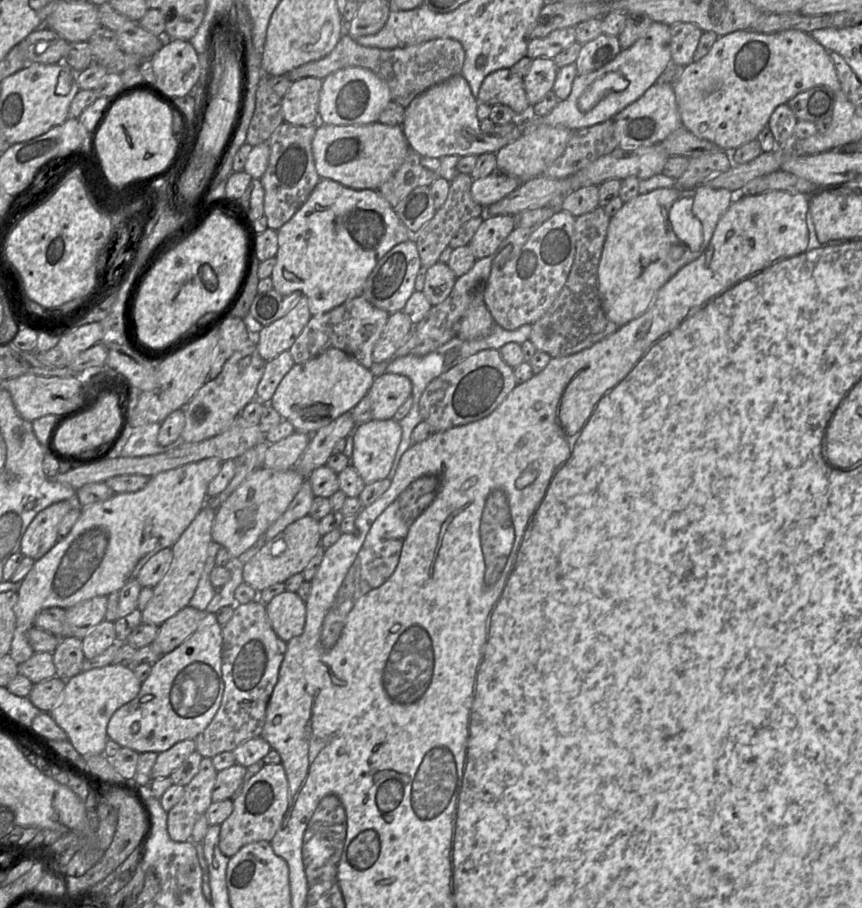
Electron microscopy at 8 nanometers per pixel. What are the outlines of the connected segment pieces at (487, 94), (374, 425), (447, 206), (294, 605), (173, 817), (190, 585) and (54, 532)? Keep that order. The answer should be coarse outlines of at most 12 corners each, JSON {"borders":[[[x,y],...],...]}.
{"borders":[[[509,68],[486,76],[477,99],[530,112],[523,77]],[[394,418],[353,433],[350,465],[365,484],[385,479],[402,437]],[[459,173],[434,217],[415,234],[423,267],[441,253],[464,223],[484,221],[473,200],[470,174]],[[283,591],[266,604],[268,619],[286,643],[302,634],[306,604]],[[203,757],[182,798],[167,812],[173,841],[190,840],[213,803],[217,773]],[[204,506],[171,547],[142,611],[160,626],[189,606],[205,566],[216,510]],[[63,500],[40,511],[21,540],[34,560],[59,540],[59,524],[75,506]]]}

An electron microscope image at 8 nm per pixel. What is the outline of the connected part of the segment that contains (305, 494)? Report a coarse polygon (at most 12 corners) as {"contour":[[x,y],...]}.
{"contour":[[308,479],[286,511],[264,533],[270,541],[309,514],[314,494]]}

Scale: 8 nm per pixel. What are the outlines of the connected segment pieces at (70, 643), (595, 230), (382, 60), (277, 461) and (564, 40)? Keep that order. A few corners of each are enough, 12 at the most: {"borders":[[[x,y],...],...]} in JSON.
{"borders":[[[61,638],[53,651],[56,676],[82,671],[82,639]],[[576,217],[575,257],[529,340],[552,358],[615,333],[598,292],[610,217]],[[344,34],[328,55],[291,70],[291,82],[362,67],[392,101],[461,74],[464,48],[439,38],[405,47],[362,46]],[[295,431],[270,444],[263,467],[296,468],[311,434]],[[575,27],[528,43],[526,56],[553,59],[576,42]]]}

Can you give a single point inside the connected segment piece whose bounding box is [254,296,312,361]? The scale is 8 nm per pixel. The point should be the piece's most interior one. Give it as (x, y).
(279, 336)

